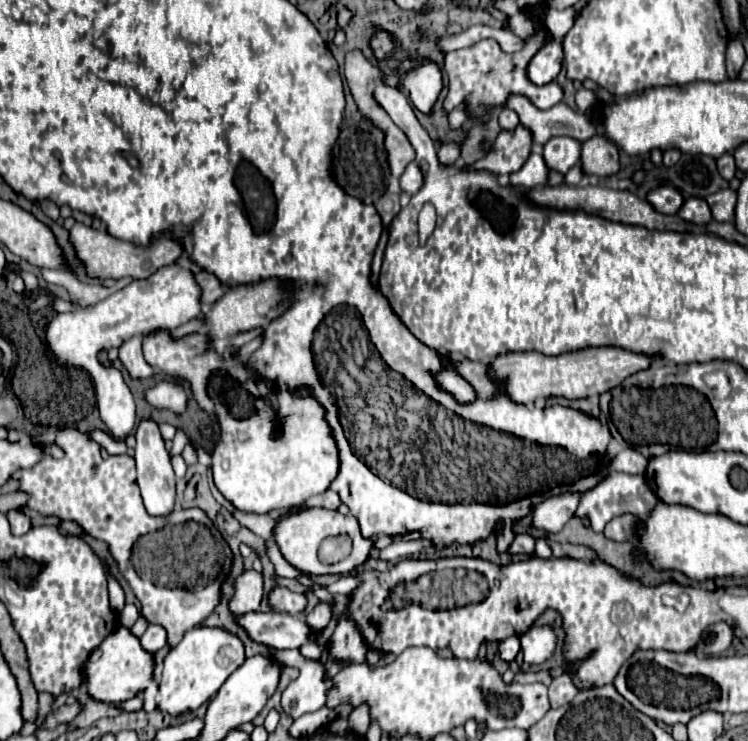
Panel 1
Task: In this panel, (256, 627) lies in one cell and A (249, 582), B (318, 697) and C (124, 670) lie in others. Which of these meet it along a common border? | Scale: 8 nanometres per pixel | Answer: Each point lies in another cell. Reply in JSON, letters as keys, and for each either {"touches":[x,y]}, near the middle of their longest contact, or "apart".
{"A":{"touches":[248,612]},"B":{"touches":[285,648]},"C":"apart"}

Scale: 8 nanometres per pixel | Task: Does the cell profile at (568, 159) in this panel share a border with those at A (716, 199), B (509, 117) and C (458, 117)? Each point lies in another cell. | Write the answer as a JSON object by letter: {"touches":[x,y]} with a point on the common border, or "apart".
{"A":"apart","B":"apart","C":"apart"}

